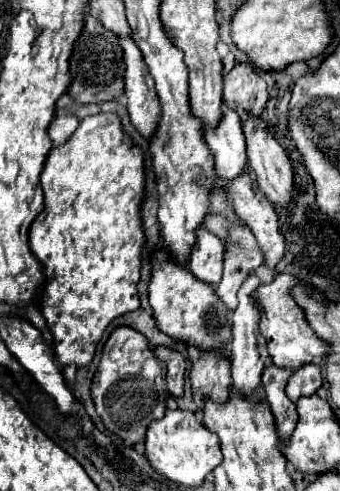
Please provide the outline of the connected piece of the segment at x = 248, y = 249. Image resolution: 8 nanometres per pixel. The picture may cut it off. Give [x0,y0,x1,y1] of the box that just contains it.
[216,225,264,309]

